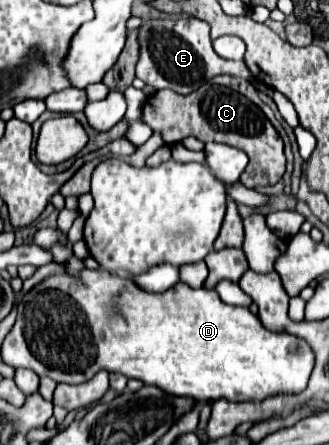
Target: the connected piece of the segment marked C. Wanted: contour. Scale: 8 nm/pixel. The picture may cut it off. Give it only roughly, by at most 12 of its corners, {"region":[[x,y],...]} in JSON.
{"region":[[206,82],[158,90],[144,122],[186,136],[244,150],[246,188],[276,184],[284,142],[254,102]]}

